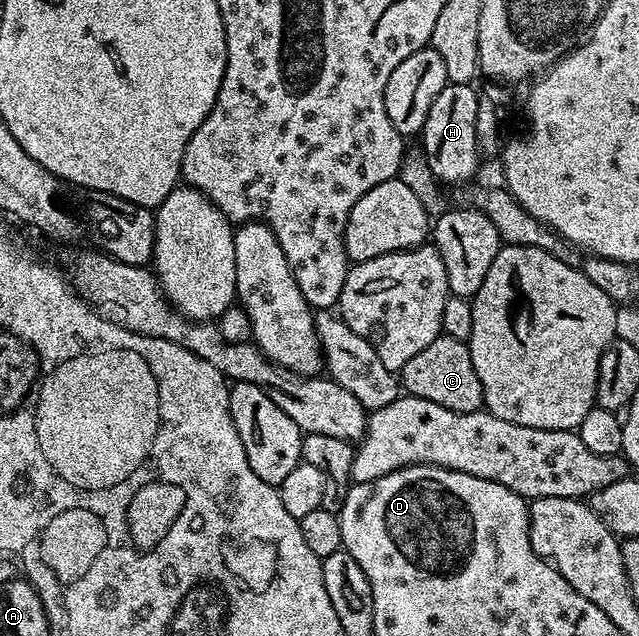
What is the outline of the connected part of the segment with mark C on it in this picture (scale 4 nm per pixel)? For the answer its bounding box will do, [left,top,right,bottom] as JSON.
[400,335,484,413]

